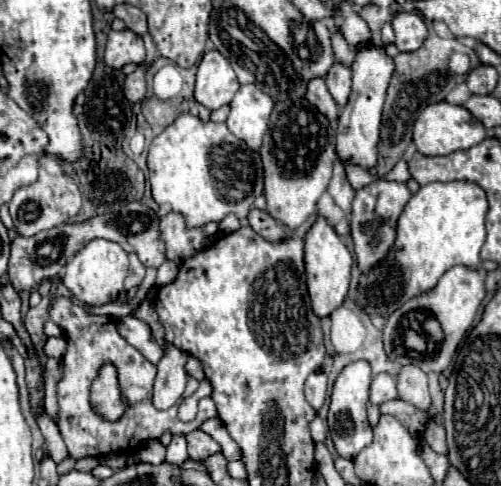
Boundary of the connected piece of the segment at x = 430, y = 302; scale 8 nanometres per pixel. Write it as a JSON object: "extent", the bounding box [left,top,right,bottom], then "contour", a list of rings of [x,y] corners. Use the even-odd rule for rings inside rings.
{"extent":[383,267,485,373],"contour":[[[453,267],[449,269],[437,283],[437,287],[433,291],[427,291],[419,297],[413,297],[411,301],[407,301],[401,309],[397,309],[385,323],[383,329],[383,343],[385,343],[385,351],[389,355],[389,359],[393,359],[399,365],[417,365],[421,371],[425,373],[441,373],[447,369],[447,365],[451,363],[451,357],[459,345],[459,341],[465,337],[465,333],[471,329],[473,319],[477,315],[477,309],[485,297],[485,275],[481,271],[471,271],[467,267]],[[409,309],[429,309],[429,313],[433,313],[433,317],[437,317],[437,321],[441,321],[441,329],[445,329],[445,341],[441,341],[441,357],[425,357],[421,353],[415,353],[411,349],[403,349],[399,347],[399,335],[397,335],[397,321],[401,321],[401,317],[405,313],[409,313]]]}

